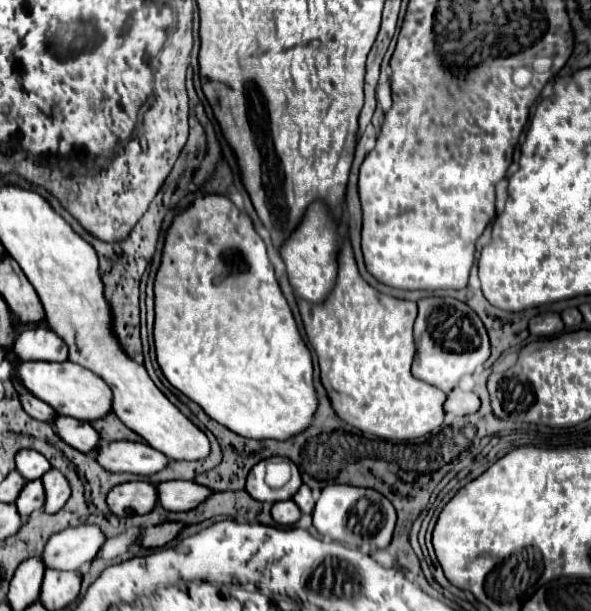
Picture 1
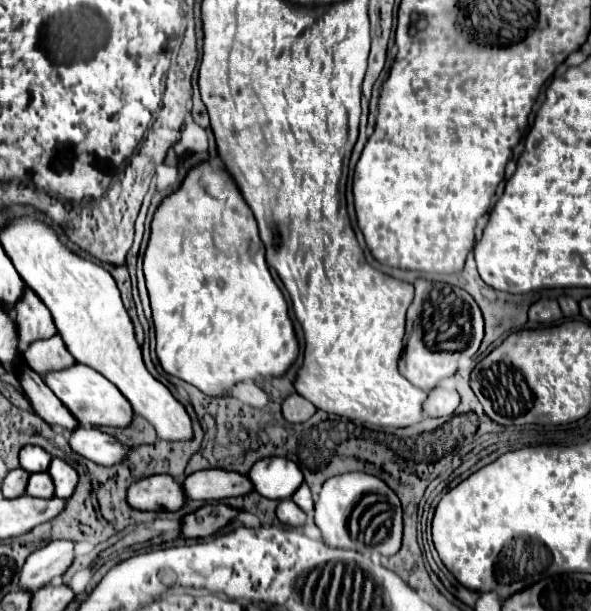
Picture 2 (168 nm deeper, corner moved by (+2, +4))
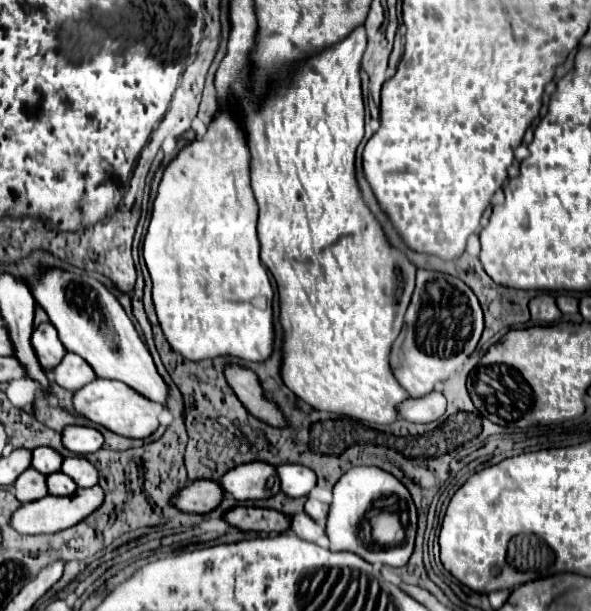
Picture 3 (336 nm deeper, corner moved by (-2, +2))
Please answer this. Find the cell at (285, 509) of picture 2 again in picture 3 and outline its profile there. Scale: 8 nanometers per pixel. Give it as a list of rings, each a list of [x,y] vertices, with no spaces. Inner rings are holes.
[[[297,513],[291,517],[291,529],[295,531],[295,535],[299,535],[305,541],[315,543],[321,535],[323,535],[323,527],[313,521],[307,513]]]

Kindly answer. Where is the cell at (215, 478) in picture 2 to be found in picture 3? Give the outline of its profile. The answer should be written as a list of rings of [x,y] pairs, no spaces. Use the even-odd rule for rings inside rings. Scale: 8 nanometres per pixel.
[[[261,461],[245,463],[237,469],[231,469],[219,479],[219,485],[225,493],[231,493],[237,501],[265,499],[279,493],[279,479],[275,467]]]

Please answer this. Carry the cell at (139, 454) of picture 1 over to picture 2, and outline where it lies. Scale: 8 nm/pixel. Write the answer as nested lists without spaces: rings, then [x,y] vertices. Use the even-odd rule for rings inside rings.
[[[75,427],[69,437],[69,447],[83,455],[85,459],[91,459],[93,463],[101,463],[105,467],[119,463],[129,453],[129,447],[121,445],[111,435],[95,429],[95,427]]]

